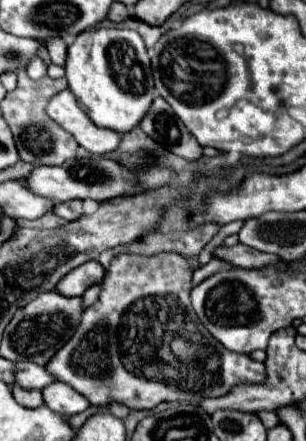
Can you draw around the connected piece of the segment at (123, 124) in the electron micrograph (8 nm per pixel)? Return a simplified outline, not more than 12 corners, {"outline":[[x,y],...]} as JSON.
{"outline":[[133,30],[81,32],[65,76],[93,124],[139,126],[155,98]]}

